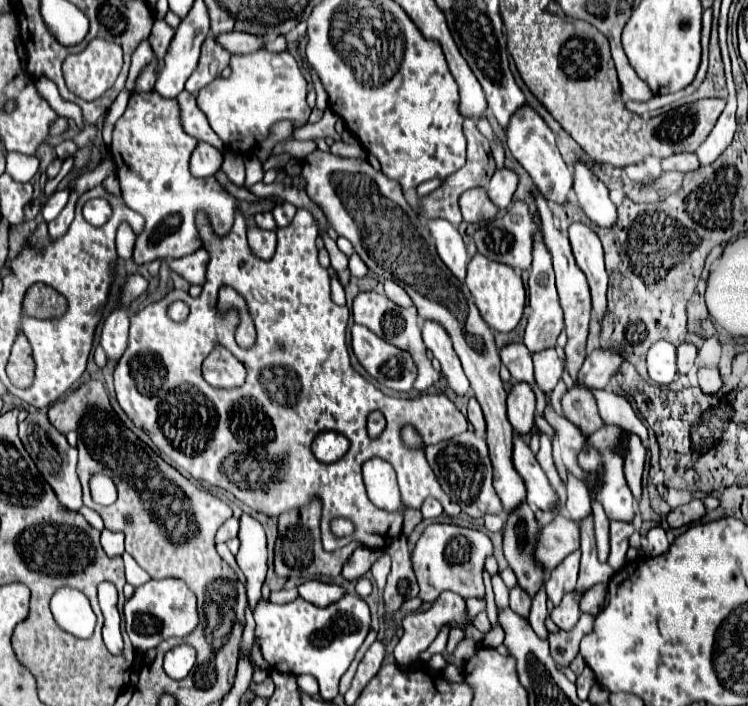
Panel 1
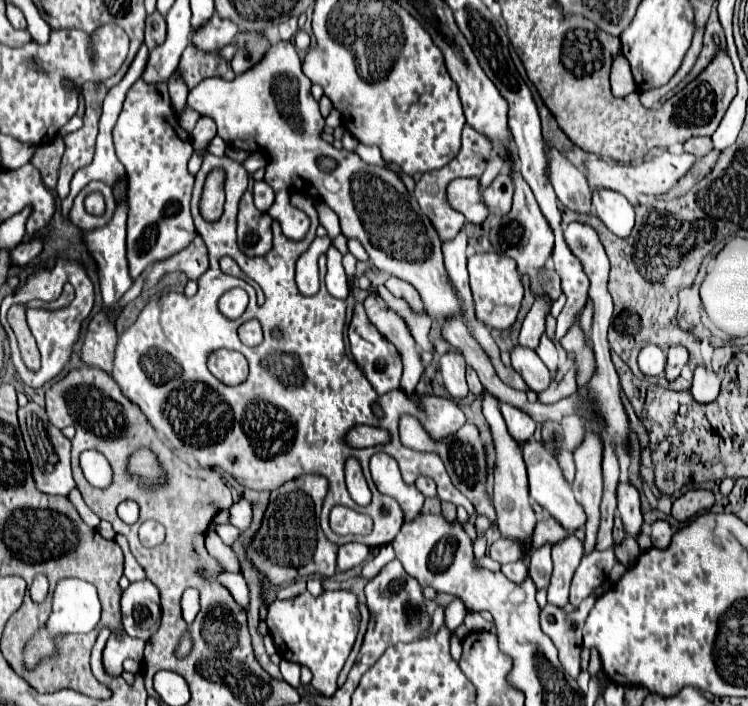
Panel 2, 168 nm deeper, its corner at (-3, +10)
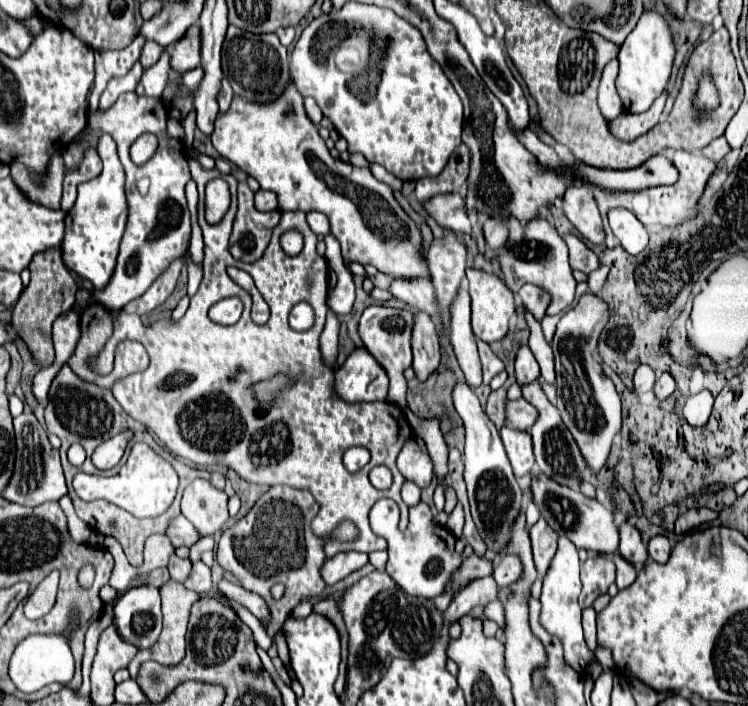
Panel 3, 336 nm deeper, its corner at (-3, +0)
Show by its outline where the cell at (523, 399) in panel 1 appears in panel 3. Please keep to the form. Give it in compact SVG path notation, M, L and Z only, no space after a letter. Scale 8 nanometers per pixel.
M504 426L500 430L500 436L506 448L510 466L514 470L514 476L522 478L530 474L534 468L534 454L532 454L532 440L528 438L528 432L520 432L510 426Z

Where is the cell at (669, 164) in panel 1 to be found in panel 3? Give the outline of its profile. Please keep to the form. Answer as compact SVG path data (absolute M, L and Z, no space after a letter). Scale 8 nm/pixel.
M720 136L720 138L712 140L712 142L702 150L702 154L704 154L706 158L712 158L714 162L720 162L730 150L732 150L732 148L730 148L730 144L726 142L726 138Z

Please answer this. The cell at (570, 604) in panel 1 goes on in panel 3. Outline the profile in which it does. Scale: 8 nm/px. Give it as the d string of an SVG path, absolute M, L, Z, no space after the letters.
M588 556L588 560L582 564L580 578L582 578L580 606L588 608L600 594L608 592L608 586L616 578L616 566L608 556Z

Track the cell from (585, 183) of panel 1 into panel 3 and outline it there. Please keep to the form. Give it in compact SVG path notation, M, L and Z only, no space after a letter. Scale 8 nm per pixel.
M612 210L608 214L608 220L610 220L610 226L612 226L620 246L628 254L636 256L648 246L648 232L632 212L628 212L628 210Z

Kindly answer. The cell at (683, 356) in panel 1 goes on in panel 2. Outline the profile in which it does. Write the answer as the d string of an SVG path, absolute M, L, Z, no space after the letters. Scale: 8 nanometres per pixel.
M672 346L668 350L668 362L666 362L666 376L668 376L668 380L678 378L686 362L688 362L688 350L682 348L682 346Z

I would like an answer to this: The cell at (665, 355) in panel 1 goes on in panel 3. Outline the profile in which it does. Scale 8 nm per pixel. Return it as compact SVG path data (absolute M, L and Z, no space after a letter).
M638 366L636 372L634 372L634 394L640 396L644 392L650 392L652 386L656 382L656 376L654 376L654 370L650 366Z

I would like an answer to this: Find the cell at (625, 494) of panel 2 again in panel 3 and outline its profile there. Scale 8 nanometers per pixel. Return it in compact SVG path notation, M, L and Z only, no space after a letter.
M628 522L620 526L620 548L618 550L620 550L620 556L636 568L642 568L648 560L648 552L640 540L640 532L636 530L636 526Z

